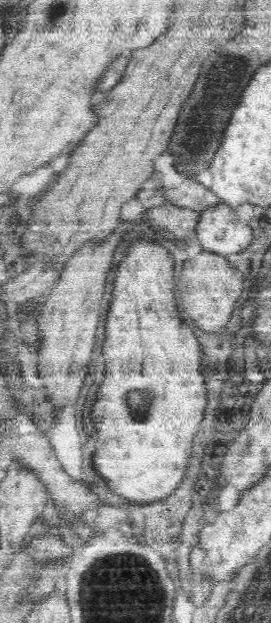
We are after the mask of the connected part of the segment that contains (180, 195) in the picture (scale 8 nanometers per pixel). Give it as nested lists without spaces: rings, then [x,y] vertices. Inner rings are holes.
[[[186,179],[176,187],[165,187],[167,201],[179,207],[191,208],[202,212],[223,204],[223,200],[212,188],[205,187],[196,179]]]

